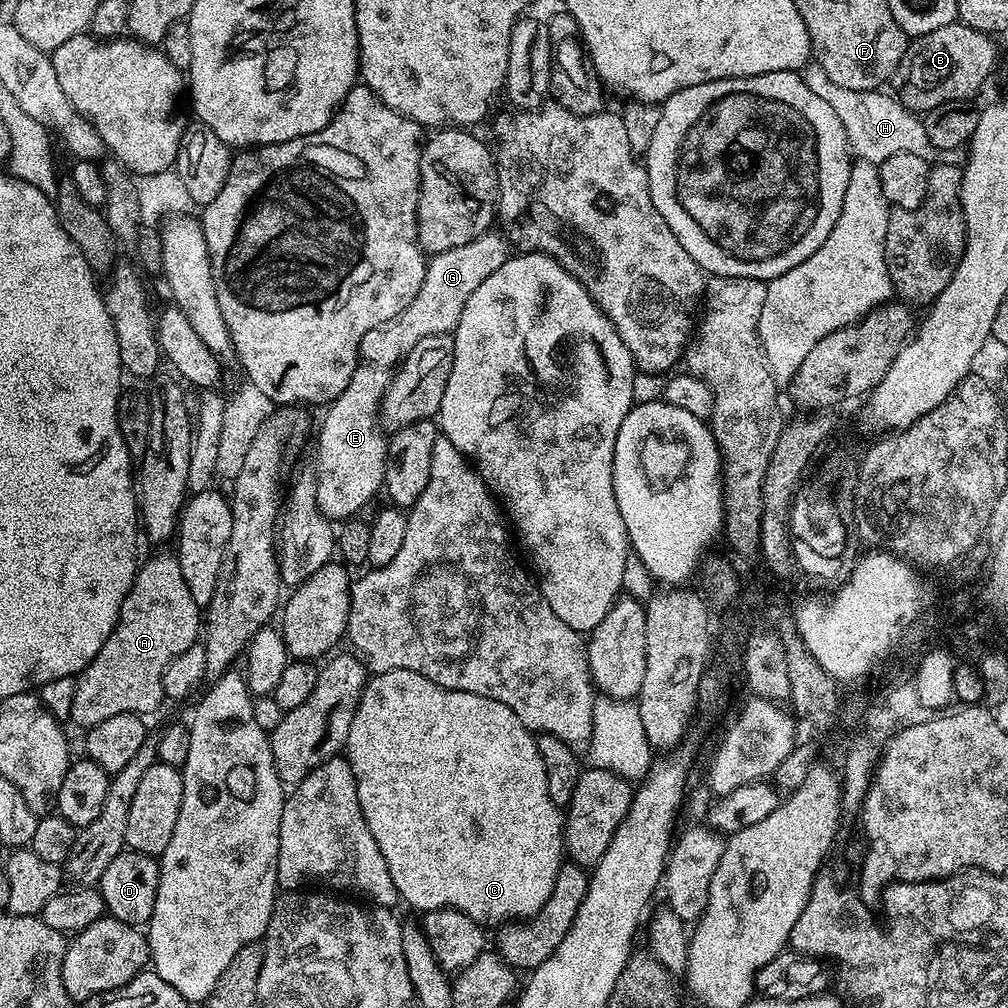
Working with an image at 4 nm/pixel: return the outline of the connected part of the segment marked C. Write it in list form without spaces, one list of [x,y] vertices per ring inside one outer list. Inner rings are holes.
[[[417,672],[407,673],[406,680],[412,684],[404,684],[403,679],[405,677],[400,674],[384,674],[380,684],[376,678],[369,679],[356,707],[354,722],[350,722],[346,745],[346,759],[356,779],[358,802],[362,806],[366,826],[370,826],[374,842],[378,842],[378,850],[382,850],[382,858],[386,858],[390,878],[394,878],[394,886],[400,891],[400,900],[417,908],[420,914],[437,912],[439,908],[457,908],[481,926],[523,922],[537,916],[552,896],[554,882],[560,873],[561,864],[565,863],[566,853],[564,816],[554,798],[550,798],[550,786],[546,786],[546,766],[536,745],[536,736],[522,722],[522,718],[510,710],[510,706],[494,702],[494,698],[482,698],[478,694],[443,688],[438,686],[438,682],[430,682],[430,678]]]

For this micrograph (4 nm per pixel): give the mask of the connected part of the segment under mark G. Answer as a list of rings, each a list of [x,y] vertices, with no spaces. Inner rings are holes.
[[[499,231],[483,232],[474,242],[466,242],[464,246],[454,246],[454,250],[437,252],[427,261],[422,286],[418,286],[418,294],[390,322],[382,322],[382,326],[374,326],[369,330],[366,338],[360,343],[360,356],[369,364],[376,364],[380,368],[395,369],[404,361],[430,334],[448,334],[458,326],[458,318],[462,318],[462,310],[466,310],[466,301],[470,294],[498,270],[510,255],[510,245]]]

